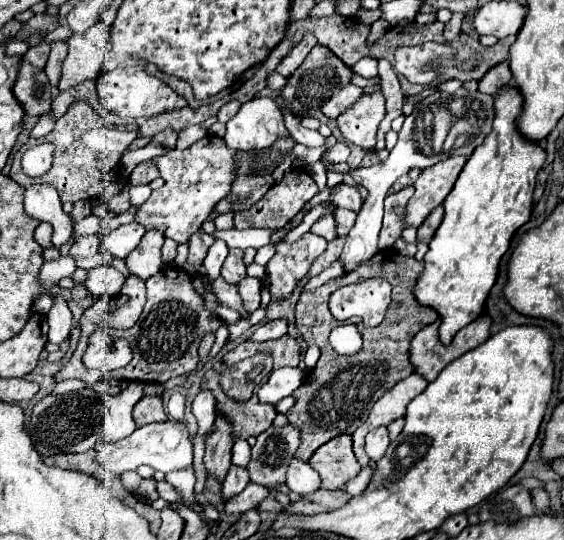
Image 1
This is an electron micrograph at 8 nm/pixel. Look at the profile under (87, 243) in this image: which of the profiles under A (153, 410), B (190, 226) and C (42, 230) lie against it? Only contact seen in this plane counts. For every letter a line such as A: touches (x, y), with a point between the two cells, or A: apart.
A: apart
B: apart
C: apart

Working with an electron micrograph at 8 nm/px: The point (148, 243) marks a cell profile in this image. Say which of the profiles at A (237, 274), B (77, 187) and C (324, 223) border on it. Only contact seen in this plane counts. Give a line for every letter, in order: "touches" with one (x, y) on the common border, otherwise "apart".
A: apart
B: apart
C: apart

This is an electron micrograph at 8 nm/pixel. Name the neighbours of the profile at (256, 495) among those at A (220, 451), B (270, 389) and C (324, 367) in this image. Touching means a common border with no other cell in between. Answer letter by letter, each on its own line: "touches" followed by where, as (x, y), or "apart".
A: apart
B: apart
C: apart

